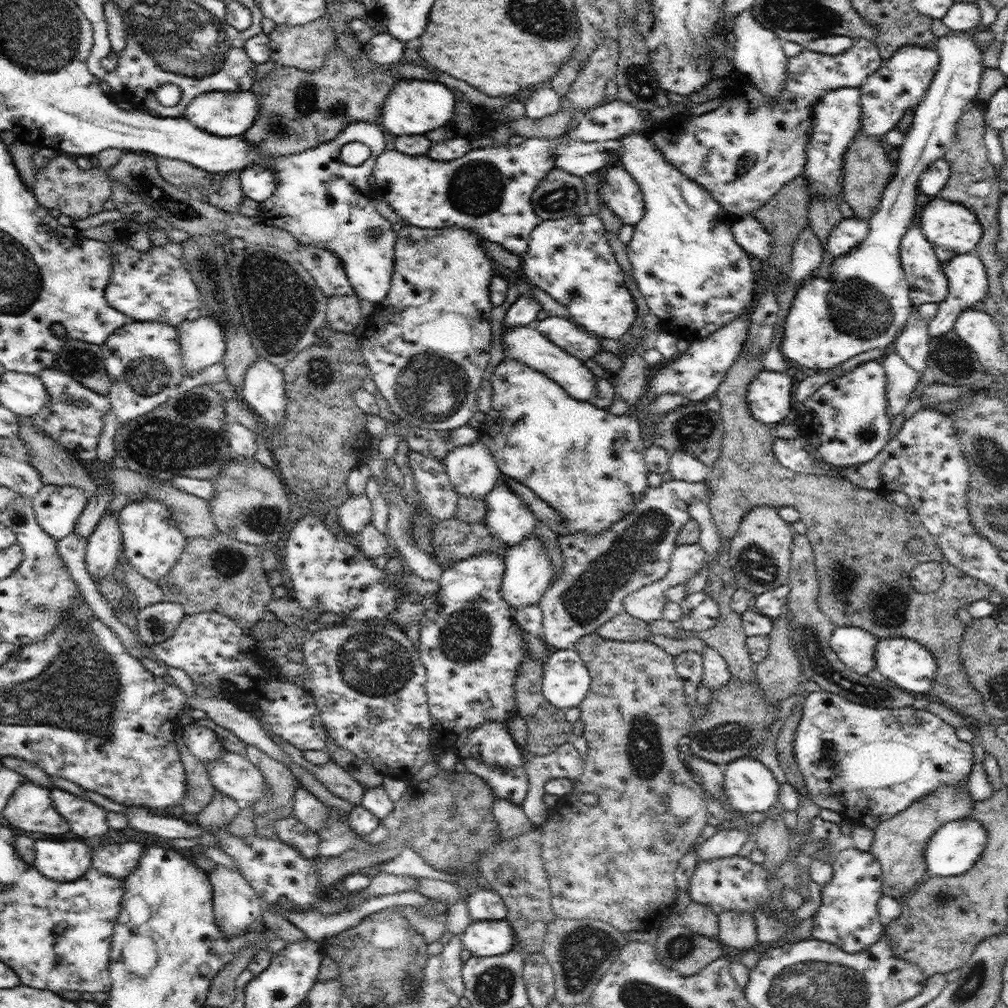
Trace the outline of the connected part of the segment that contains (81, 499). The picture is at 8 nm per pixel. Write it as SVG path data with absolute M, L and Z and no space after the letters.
M52 484L43 485L32 501L36 522L56 541L73 532L88 502L81 488Z

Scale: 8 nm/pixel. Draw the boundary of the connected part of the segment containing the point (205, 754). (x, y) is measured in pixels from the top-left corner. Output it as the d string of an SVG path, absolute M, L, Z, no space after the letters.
M192 722L185 728L182 736L193 756L203 763L218 760L225 753L225 746L220 737L212 730L200 726L198 722Z

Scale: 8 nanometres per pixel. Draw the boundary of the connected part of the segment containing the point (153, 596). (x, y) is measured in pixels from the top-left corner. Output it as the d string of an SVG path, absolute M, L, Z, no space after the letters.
M122 555L123 564L119 564L125 568L124 583L128 591L136 596L139 609L151 606L152 604L163 601L163 593L160 586L155 581L146 579L140 574L127 559Z

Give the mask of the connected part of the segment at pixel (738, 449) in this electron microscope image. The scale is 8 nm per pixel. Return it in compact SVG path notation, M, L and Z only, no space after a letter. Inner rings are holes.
M744 351L738 355L734 364L728 369L724 381L718 386L716 397L720 401L723 420L723 439L721 440L722 450L718 460L711 469L709 482L709 509L715 525L718 527L721 547L715 561L708 571L708 582L703 592L711 595L720 607L720 618L718 623L706 631L694 631L682 629L682 626L675 624L680 630L681 639L698 636L704 640L708 647L726 658L726 668L730 669L731 679L741 680L743 683L751 681L754 676L755 664L751 660L746 648L747 636L742 628L742 616L736 614L730 606L732 596L740 590L734 578L734 571L729 564L731 538L738 532L742 519L752 508L760 505L773 507L793 506L800 511L800 520L805 524L807 531L805 535L811 542L813 555L815 556L815 569L818 576L819 594L818 607L820 611L834 623L835 626L856 626L870 632L877 638L902 637L913 639L924 646L938 664L937 676L933 680L932 694L940 702L950 704L957 708L958 712L968 717L977 719L980 723L988 722L982 695L970 684L962 659L960 659L960 646L964 636L965 624L958 620L956 613L962 608L967 608L969 603L976 600L988 599L990 597L990 586L968 576L962 570L952 566L942 554L935 538L924 528L920 517L909 512L907 507L902 507L894 501L888 502L885 493L881 491L860 488L845 477L836 475L813 475L797 473L782 466L773 453L772 427L760 422L750 412L747 402L747 390L756 375L763 370L763 356L747 356ZM912 537L920 537L925 542L925 547L920 552L910 552L907 549L908 541ZM920 562L942 562L944 568L944 584L940 590L934 593L921 594L914 590L910 583L910 572Z

